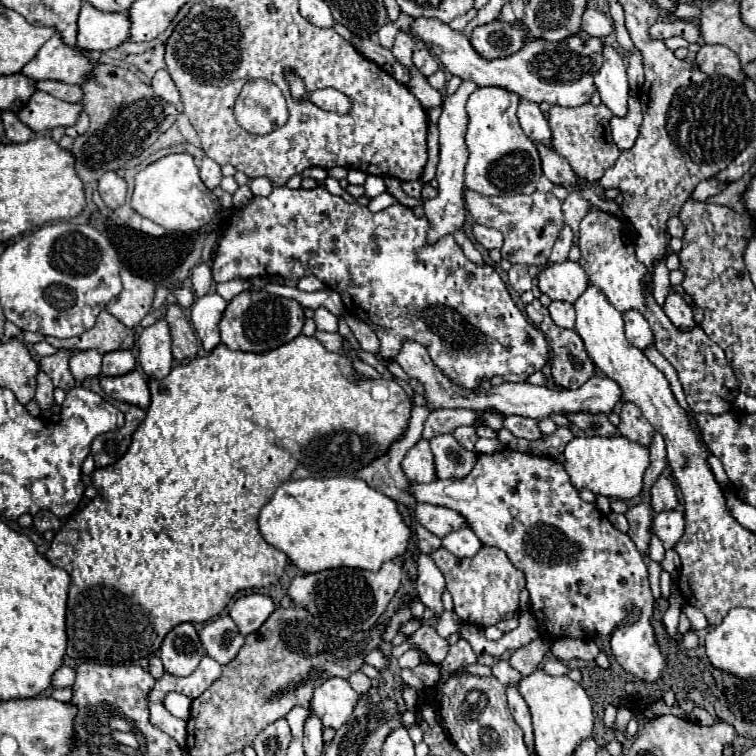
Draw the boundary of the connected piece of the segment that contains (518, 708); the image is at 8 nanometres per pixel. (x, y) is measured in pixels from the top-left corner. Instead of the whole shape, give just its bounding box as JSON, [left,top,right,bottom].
[507,686,533,750]

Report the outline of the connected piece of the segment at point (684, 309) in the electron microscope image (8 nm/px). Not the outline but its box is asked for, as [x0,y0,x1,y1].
[663,288,695,328]

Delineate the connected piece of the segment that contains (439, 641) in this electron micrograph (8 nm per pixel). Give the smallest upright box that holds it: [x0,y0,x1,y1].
[393,624,449,664]

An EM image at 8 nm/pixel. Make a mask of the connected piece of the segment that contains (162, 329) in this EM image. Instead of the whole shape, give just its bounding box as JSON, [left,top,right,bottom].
[137,320,171,380]

